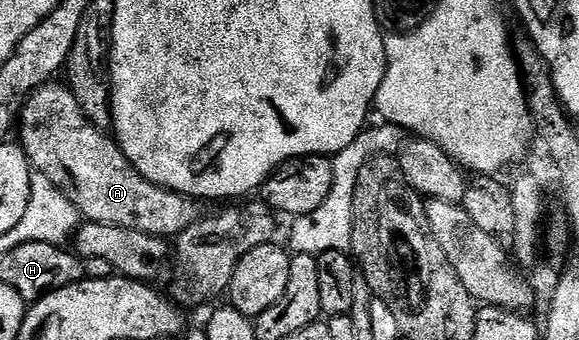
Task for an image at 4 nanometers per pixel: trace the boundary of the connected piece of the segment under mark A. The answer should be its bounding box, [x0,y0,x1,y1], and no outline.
[16,82,203,237]

